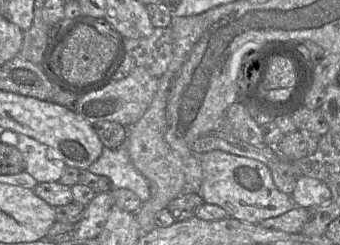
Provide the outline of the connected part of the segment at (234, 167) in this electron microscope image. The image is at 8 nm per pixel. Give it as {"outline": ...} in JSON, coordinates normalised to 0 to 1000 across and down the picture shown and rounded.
{"outline":[[[624,612],[585,633],[585,665],[594,690],[591,804],[603,829],[656,849],[674,886],[765,910],[824,882],[871,841],[856,796],[812,767],[794,686],[759,653]]]}

